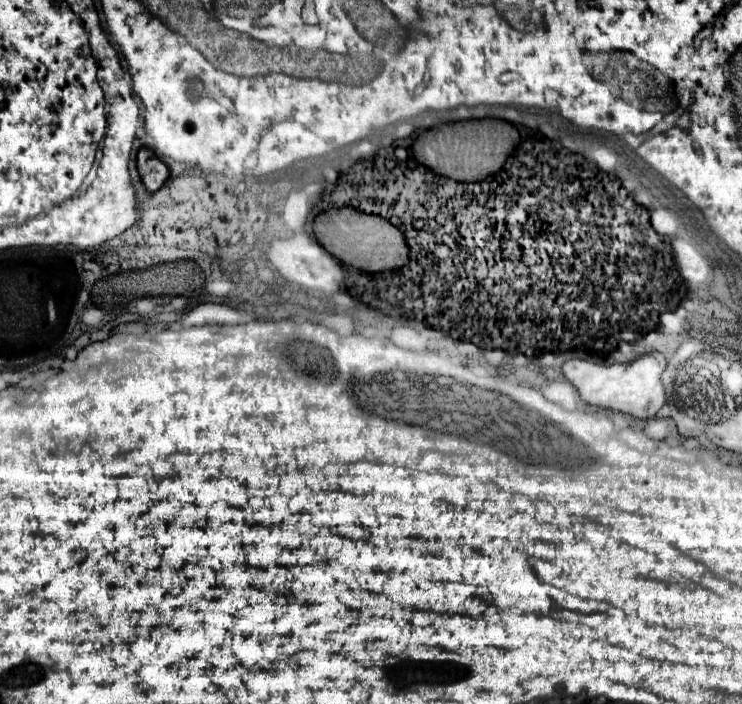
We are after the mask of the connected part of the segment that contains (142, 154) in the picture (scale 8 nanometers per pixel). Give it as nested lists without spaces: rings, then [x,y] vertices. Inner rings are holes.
[[[142,147],[138,151],[138,171],[140,171],[140,177],[144,181],[144,185],[150,189],[150,191],[156,191],[164,185],[164,181],[170,177],[170,169],[168,165],[164,165],[152,149],[148,147]]]

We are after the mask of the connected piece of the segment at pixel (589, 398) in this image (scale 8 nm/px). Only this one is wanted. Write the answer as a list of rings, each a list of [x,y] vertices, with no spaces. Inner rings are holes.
[[[660,353],[642,355],[630,363],[614,363],[614,365],[596,365],[582,359],[572,359],[570,383],[578,389],[582,401],[588,405],[622,411],[638,419],[650,419],[666,403],[664,385],[660,381],[664,367],[666,367],[666,357]]]

